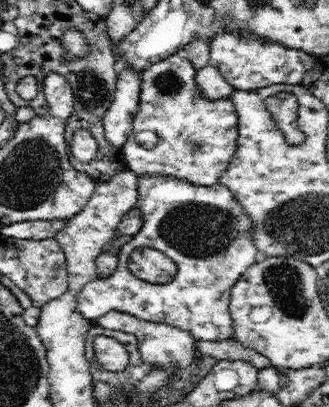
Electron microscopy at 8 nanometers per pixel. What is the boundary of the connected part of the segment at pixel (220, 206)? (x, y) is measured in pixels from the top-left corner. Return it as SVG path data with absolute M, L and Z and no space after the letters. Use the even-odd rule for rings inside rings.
M143 175L138 178L137 204L143 215L143 226L138 234L124 244L118 254L118 266L106 279L91 281L76 298L76 306L82 315L96 320L110 311L132 314L145 321L166 323L190 333L195 340L226 340L235 336L229 311L230 292L242 273L256 260L258 249L252 241L252 220L238 204L234 194L224 184L196 185L189 181L162 175ZM134 248L154 248L166 254L177 266L176 278L168 284L151 284L136 278L128 269L128 258Z

